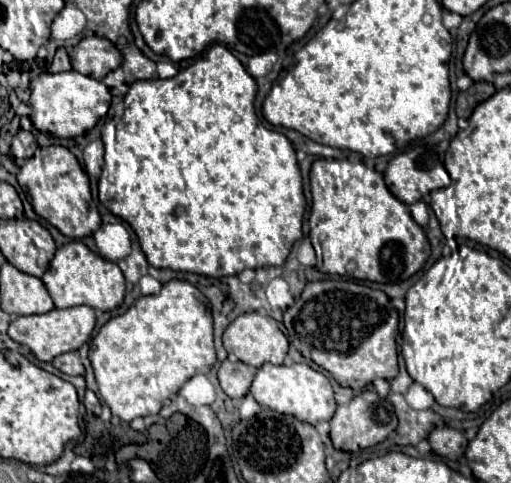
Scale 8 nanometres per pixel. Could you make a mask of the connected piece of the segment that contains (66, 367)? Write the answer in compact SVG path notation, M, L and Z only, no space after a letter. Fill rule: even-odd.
M77 351L57 355L53 359L53 367L59 369L61 373L67 373L67 375L83 375L85 373L85 369L83 369L83 365L79 361L79 353Z

